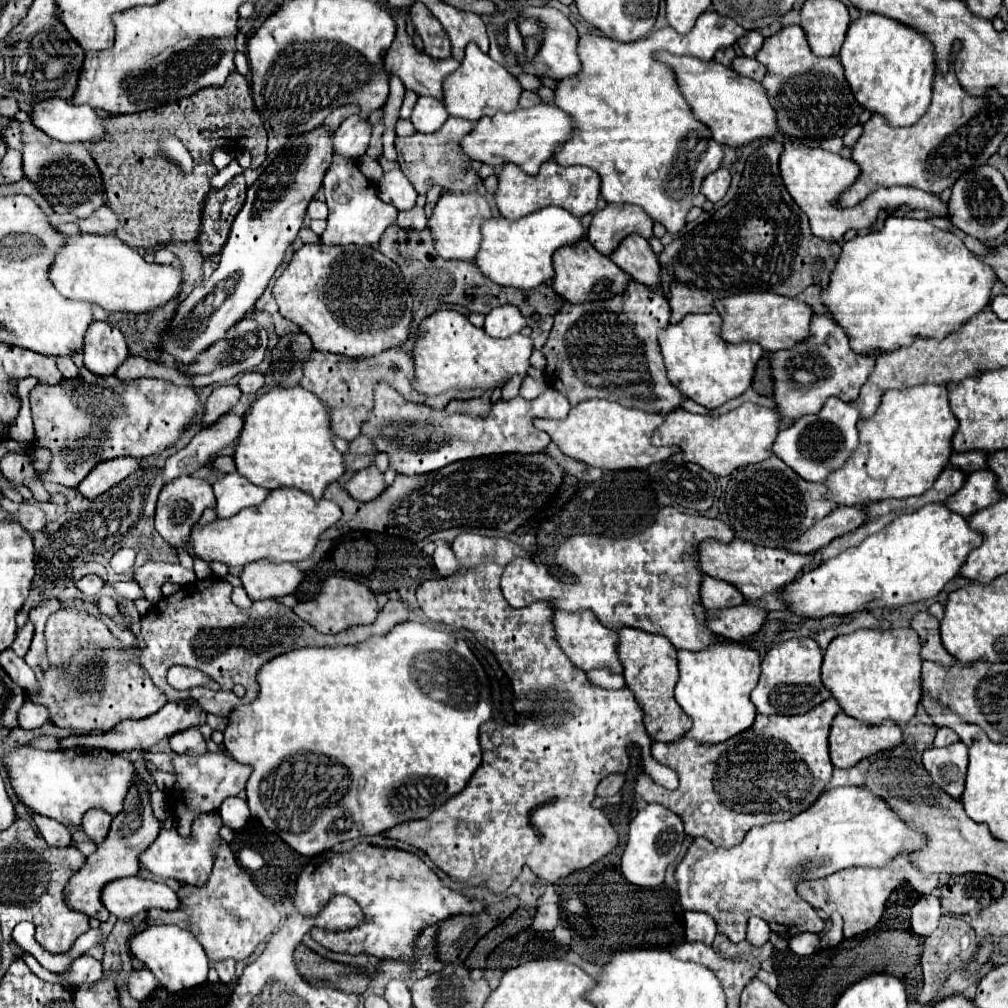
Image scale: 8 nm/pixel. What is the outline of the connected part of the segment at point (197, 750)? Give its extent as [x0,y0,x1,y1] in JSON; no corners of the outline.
[169,727,207,755]

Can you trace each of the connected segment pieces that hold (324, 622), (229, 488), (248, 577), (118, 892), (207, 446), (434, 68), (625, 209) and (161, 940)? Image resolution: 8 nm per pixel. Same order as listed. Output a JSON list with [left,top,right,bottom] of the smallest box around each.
[[293,577,379,633],[213,473,269,519],[241,559,303,599],[101,877,179,919],[163,415,243,483],[385,9,459,99],[587,205,653,255],[131,925,209,993]]

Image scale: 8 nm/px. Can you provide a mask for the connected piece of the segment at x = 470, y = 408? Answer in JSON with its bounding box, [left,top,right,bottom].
[446,398,491,416]

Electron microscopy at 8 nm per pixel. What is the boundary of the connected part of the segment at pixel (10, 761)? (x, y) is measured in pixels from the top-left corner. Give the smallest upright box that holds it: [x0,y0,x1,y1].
[5,745,135,827]

